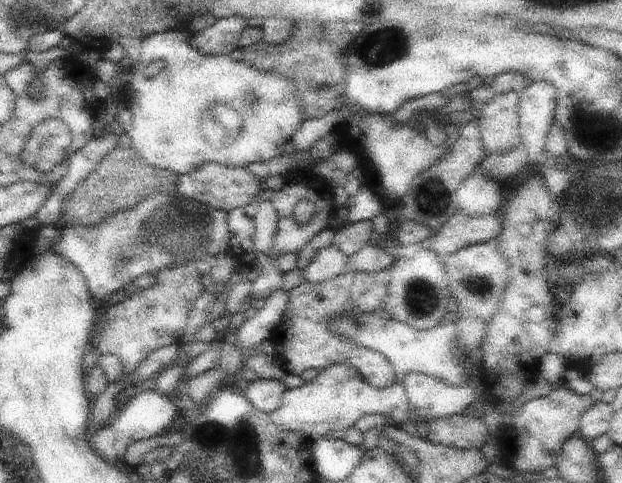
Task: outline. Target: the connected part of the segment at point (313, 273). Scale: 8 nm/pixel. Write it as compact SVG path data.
M335 245L319 251L315 259L303 271L303 281L305 283L325 283L347 271L347 259L349 257Z

